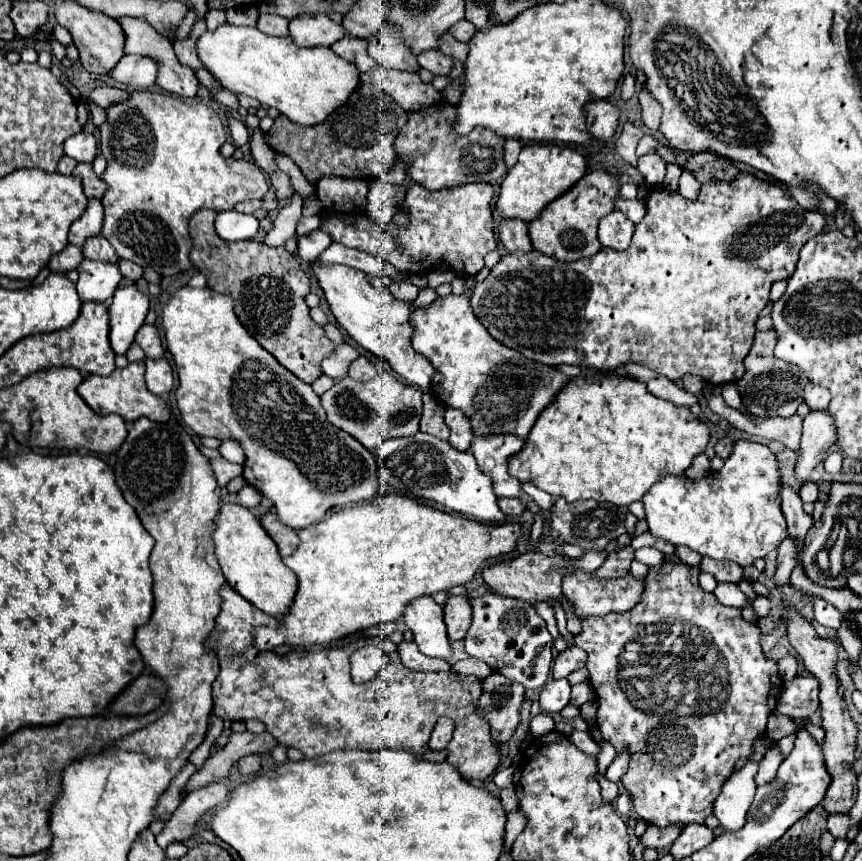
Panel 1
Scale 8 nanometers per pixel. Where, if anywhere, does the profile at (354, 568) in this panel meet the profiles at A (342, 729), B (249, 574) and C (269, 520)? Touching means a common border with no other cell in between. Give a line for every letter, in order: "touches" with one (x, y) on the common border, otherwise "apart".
A: touches (254, 636)
B: touches (294, 590)
C: touches (295, 549)

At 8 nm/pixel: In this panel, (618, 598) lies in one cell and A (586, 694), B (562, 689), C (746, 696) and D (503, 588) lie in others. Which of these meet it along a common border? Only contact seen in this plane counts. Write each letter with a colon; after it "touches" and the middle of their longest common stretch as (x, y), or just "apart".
A: apart
B: apart
C: touches (617, 611)
D: touches (572, 572)

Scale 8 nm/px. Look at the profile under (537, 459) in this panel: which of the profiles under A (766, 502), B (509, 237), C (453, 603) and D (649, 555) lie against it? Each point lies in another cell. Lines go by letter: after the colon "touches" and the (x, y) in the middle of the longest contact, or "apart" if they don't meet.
A: touches (660, 480)
B: apart
C: apart
D: apart

